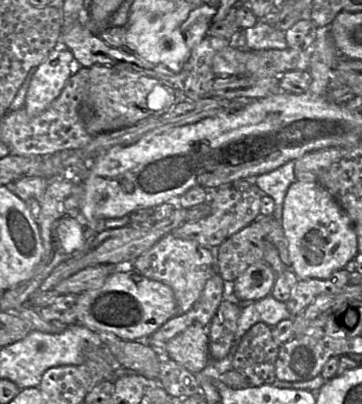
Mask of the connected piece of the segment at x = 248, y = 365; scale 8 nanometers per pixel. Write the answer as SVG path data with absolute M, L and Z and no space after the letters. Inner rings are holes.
M263 323L254 324L242 337L233 358L233 370L245 375L251 386L273 384L275 382L275 365L279 354L280 346L272 336L272 328Z

